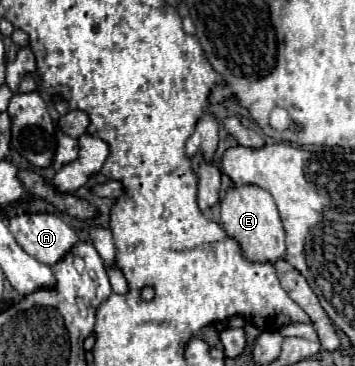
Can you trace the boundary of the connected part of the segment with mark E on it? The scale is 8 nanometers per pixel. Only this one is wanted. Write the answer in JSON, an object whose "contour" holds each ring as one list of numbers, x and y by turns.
{"contour":[[255,185,231,187,221,201,221,225,225,233,241,245,241,253,253,263,277,263,285,257,285,229,281,225,273,197]]}

